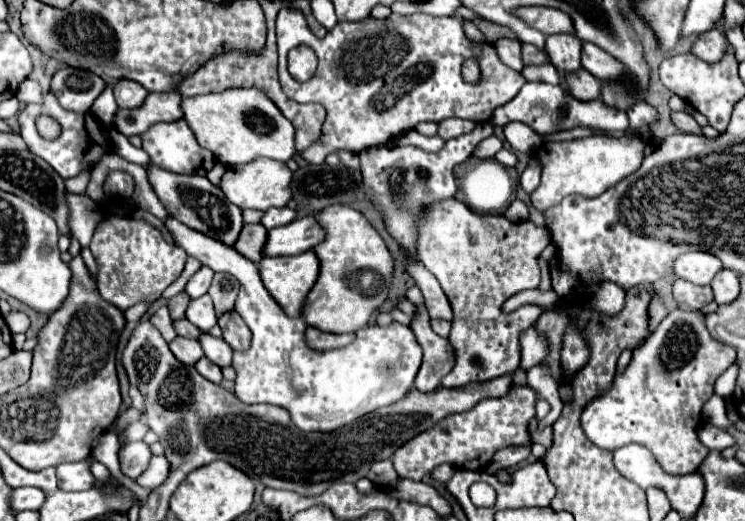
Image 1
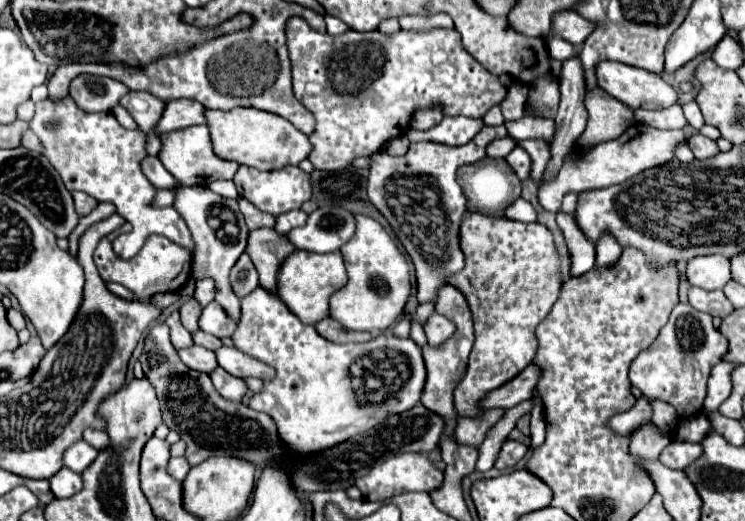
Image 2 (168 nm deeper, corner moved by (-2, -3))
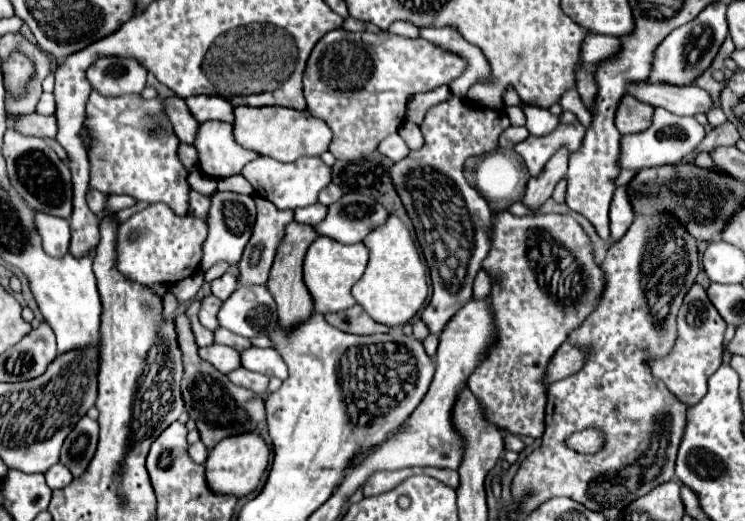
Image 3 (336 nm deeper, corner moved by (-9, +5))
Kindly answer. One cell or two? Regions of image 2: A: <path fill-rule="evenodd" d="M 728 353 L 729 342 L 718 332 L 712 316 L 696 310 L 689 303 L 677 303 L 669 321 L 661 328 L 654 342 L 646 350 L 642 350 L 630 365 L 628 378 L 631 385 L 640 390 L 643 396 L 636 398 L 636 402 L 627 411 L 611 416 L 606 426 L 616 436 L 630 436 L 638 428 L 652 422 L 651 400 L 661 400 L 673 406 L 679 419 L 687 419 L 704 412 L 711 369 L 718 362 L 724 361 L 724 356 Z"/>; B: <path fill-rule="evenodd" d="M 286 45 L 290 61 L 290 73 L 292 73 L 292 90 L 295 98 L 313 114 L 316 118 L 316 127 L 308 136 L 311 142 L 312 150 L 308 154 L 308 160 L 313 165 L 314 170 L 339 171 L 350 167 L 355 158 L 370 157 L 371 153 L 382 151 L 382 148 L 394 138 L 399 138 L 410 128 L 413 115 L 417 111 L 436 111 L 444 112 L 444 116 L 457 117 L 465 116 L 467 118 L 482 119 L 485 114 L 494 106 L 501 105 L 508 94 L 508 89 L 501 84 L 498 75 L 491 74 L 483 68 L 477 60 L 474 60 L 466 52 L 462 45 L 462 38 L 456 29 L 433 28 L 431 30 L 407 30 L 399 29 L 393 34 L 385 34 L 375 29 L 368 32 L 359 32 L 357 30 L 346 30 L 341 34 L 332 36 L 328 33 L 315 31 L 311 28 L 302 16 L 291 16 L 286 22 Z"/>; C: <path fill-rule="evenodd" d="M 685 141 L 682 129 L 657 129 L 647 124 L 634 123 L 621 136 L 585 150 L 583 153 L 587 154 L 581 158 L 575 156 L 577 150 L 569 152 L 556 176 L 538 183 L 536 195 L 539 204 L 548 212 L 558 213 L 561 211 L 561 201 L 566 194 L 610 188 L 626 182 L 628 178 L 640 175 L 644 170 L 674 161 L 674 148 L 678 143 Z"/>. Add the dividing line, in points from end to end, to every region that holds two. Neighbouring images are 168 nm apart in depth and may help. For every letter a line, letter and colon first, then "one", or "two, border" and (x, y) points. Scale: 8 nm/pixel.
A: one
B: one
C: one

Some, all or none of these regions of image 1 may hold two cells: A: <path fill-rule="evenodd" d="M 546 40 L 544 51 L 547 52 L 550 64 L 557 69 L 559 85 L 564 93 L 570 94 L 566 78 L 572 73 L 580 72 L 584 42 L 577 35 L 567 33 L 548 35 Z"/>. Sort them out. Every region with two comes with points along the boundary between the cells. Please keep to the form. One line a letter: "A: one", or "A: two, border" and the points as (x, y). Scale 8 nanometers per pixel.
A: one

